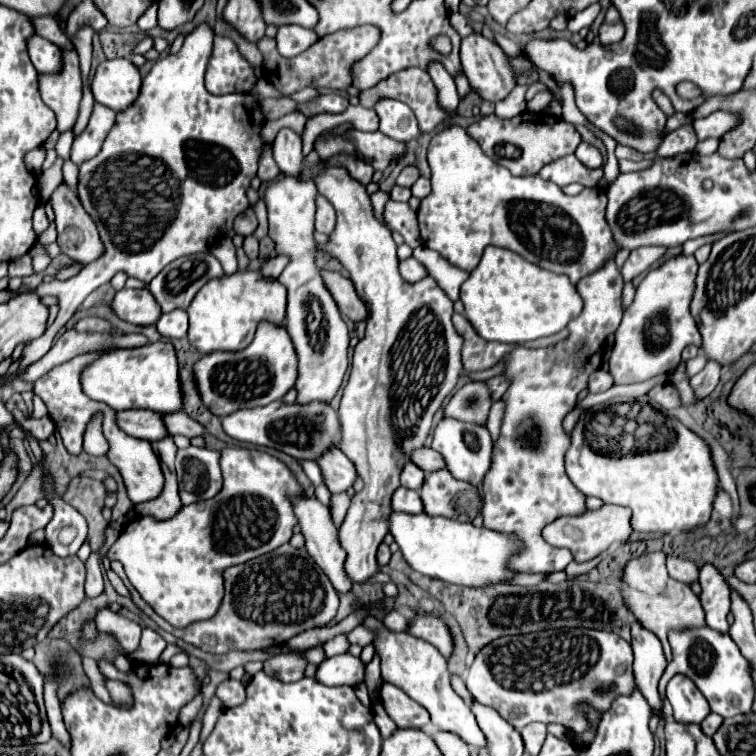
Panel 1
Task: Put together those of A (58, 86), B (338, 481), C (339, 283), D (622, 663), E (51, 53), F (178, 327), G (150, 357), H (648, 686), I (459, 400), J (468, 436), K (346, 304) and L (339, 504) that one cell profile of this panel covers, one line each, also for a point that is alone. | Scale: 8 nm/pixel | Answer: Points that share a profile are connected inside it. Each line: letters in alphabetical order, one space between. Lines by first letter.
A
B
C K
D
E
F
G
H
I
J
L

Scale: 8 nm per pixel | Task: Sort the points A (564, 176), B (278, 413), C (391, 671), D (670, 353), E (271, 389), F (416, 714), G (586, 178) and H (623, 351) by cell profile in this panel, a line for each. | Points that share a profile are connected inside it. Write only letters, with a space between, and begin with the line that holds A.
A G
B
C
D H
E
F

